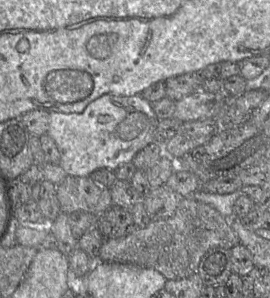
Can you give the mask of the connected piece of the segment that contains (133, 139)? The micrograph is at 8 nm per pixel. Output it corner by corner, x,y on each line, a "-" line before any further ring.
104,94
90,102
81,112
49,113
47,134
60,151
59,165
69,176
90,176
95,170
115,170
131,162
138,151
156,141
159,122
152,103
142,95

